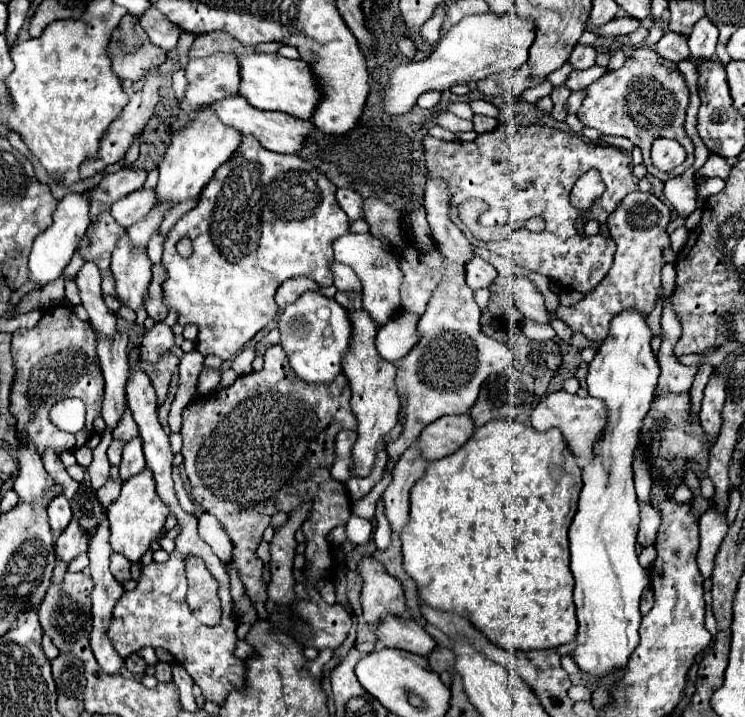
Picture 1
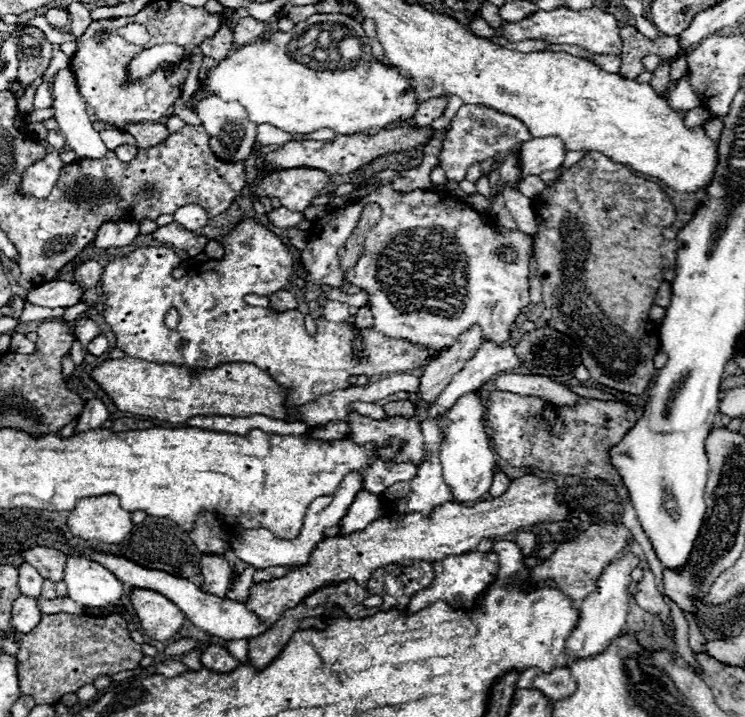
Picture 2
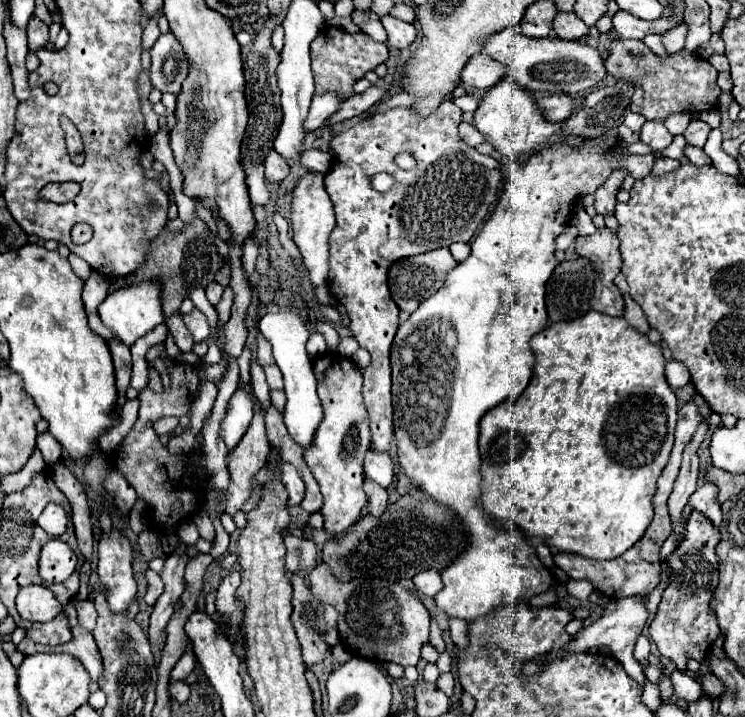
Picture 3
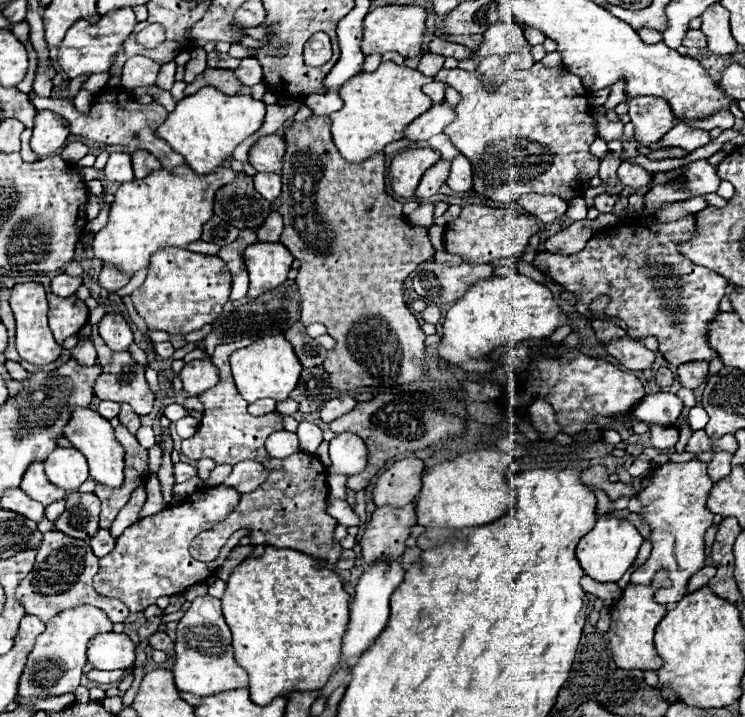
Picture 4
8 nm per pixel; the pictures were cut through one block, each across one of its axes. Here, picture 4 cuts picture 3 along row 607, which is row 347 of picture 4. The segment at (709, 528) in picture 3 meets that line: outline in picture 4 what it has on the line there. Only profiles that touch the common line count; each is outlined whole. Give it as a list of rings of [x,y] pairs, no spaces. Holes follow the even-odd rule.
[[[694,214],[674,222],[658,222],[656,218],[630,216],[632,224],[616,226],[596,234],[578,254],[562,256],[538,252],[534,266],[550,274],[566,292],[576,296],[576,310],[592,318],[588,306],[598,296],[610,296],[606,316],[618,316],[628,326],[630,338],[656,336],[662,356],[674,364],[694,360],[714,360],[718,352],[708,348],[708,326],[720,312],[720,300],[726,296],[728,280],[710,268],[696,266],[684,258],[676,244],[692,236]]]

